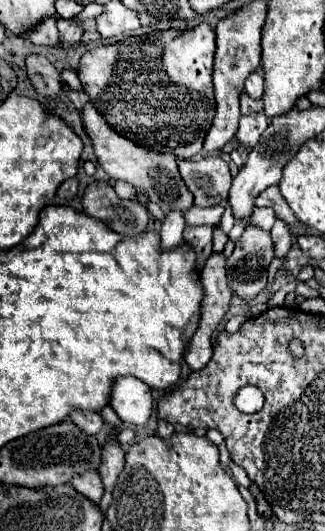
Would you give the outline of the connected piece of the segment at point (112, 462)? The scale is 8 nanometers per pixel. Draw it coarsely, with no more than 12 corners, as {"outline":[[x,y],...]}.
{"outline":[[118,441],[104,445],[102,477],[102,513],[112,503],[112,489],[124,469],[124,451]]}

